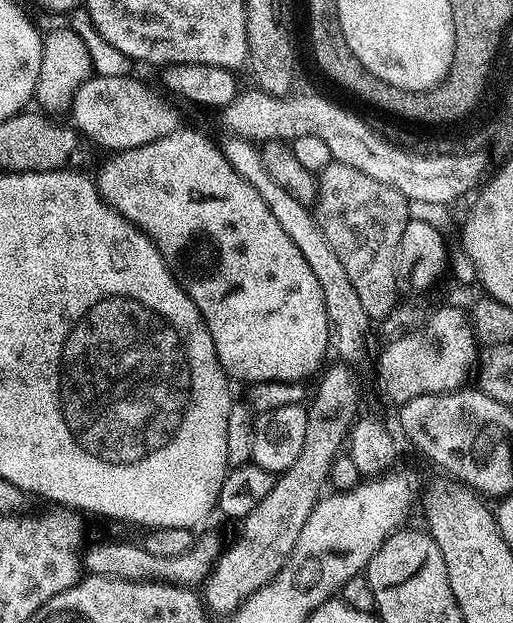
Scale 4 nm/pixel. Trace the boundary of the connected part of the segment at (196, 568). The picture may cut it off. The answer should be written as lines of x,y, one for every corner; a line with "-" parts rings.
205,534
196,539
193,543
193,550
184,553
183,556
151,556
144,545
133,542
97,542
94,546
86,545
79,561
86,575
107,576
108,578
122,578
132,582
144,580
162,580
164,582
176,582
182,586
190,588
204,583
213,566
217,562
217,557
221,555
223,542
220,542
213,534

